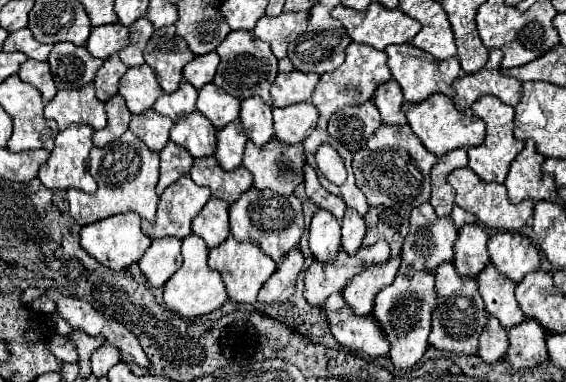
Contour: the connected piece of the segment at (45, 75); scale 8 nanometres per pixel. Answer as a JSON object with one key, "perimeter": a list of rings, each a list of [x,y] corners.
{"perimeter":[[[27,59],[19,69],[19,77],[25,83],[35,85],[35,89],[41,93],[45,103],[49,103],[57,93],[51,71],[49,71],[49,63],[39,63],[35,59]]]}

